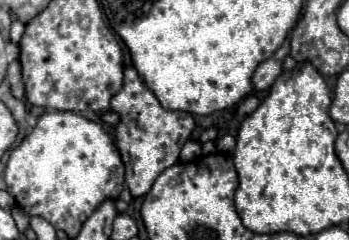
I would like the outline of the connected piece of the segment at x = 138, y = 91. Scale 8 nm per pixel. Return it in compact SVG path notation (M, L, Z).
M134 67L124 69L124 87L112 99L112 111L120 115L120 123L116 127L116 145L128 169L124 181L132 197L142 197L150 191L156 177L178 161L180 149L194 131L194 119L190 113L164 109L158 103L156 95L138 77Z

